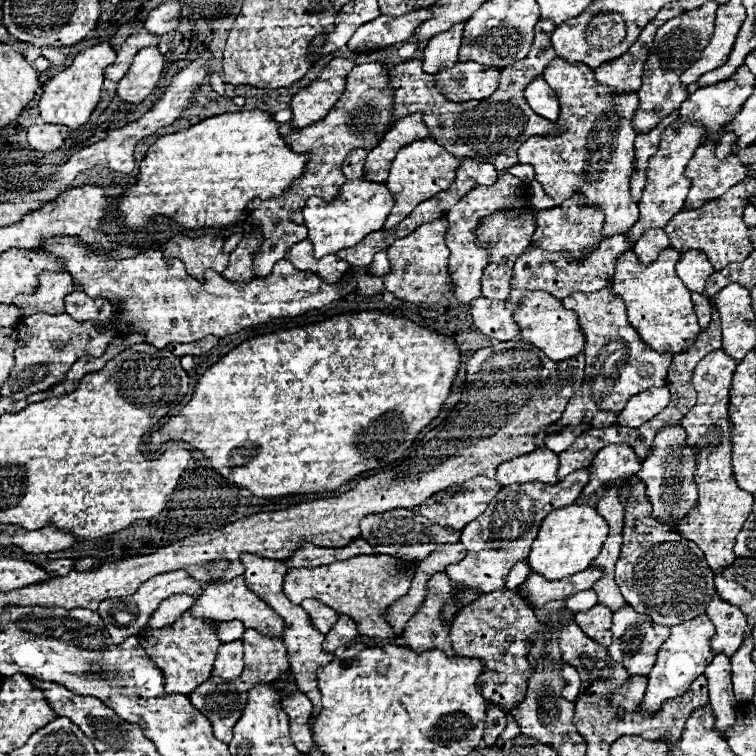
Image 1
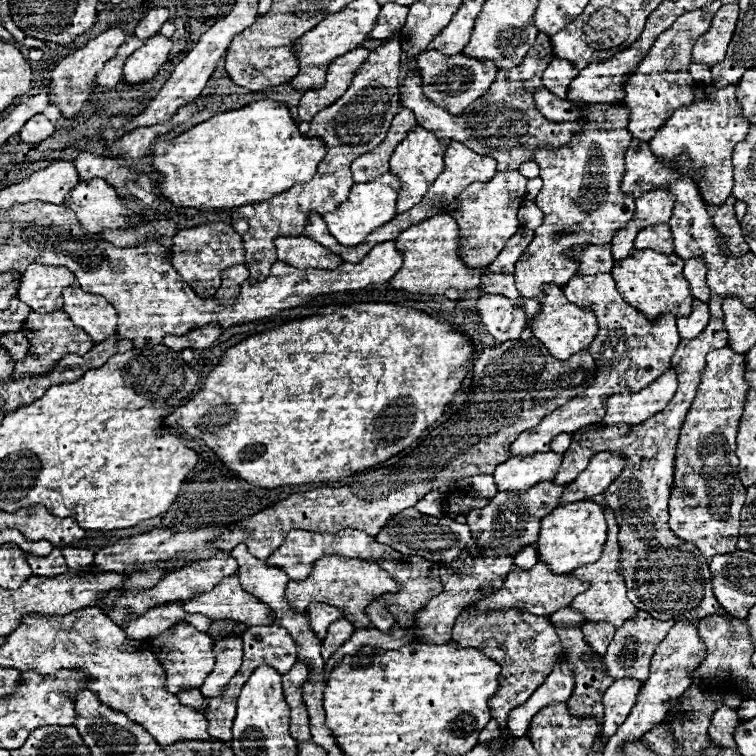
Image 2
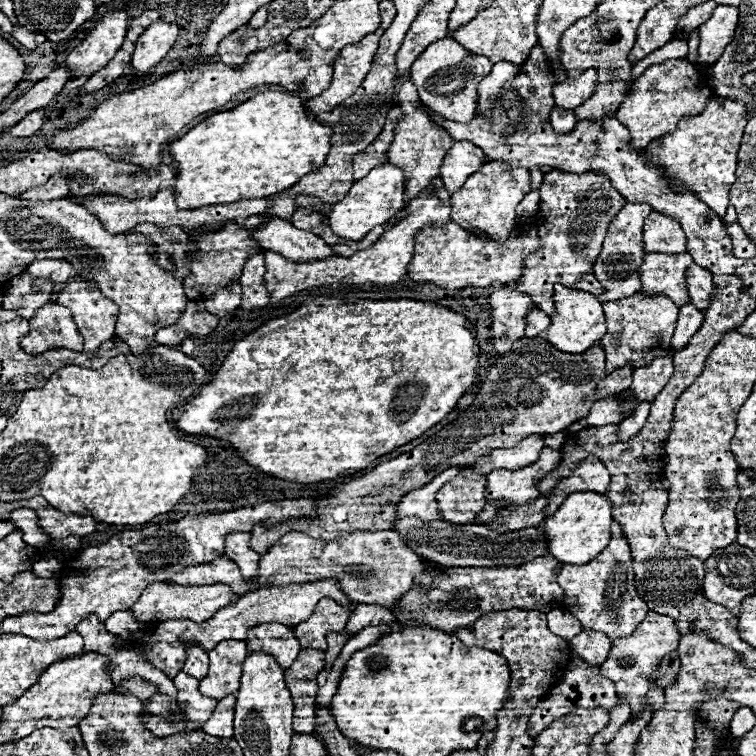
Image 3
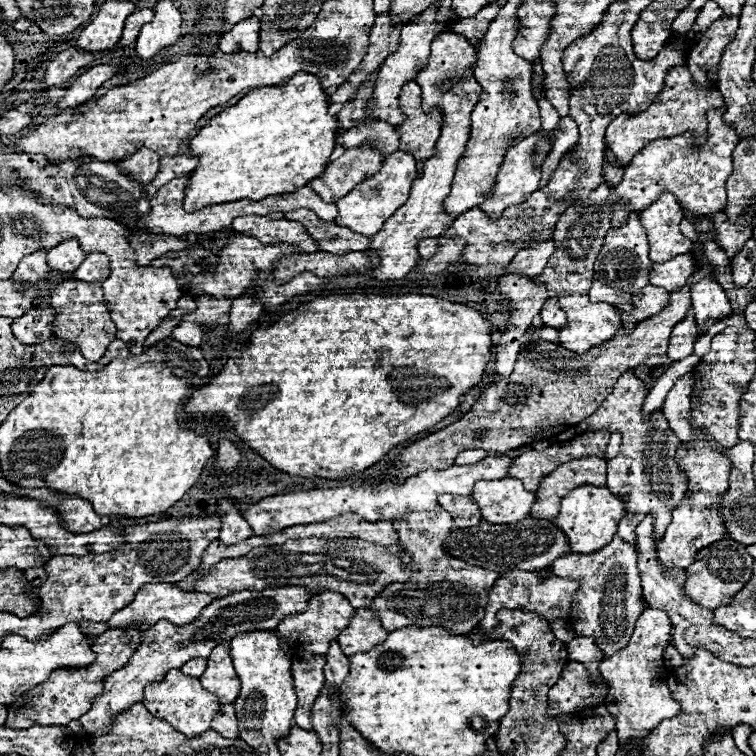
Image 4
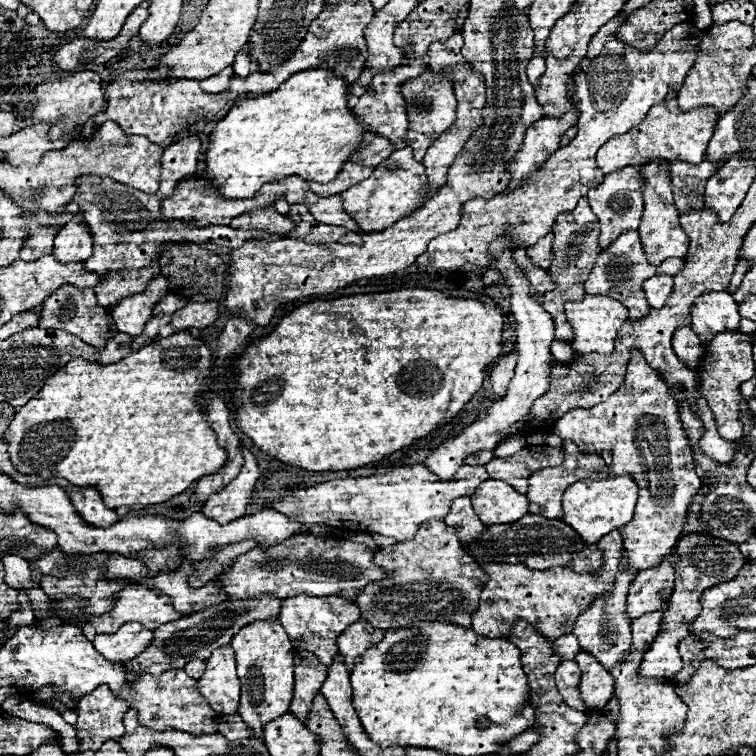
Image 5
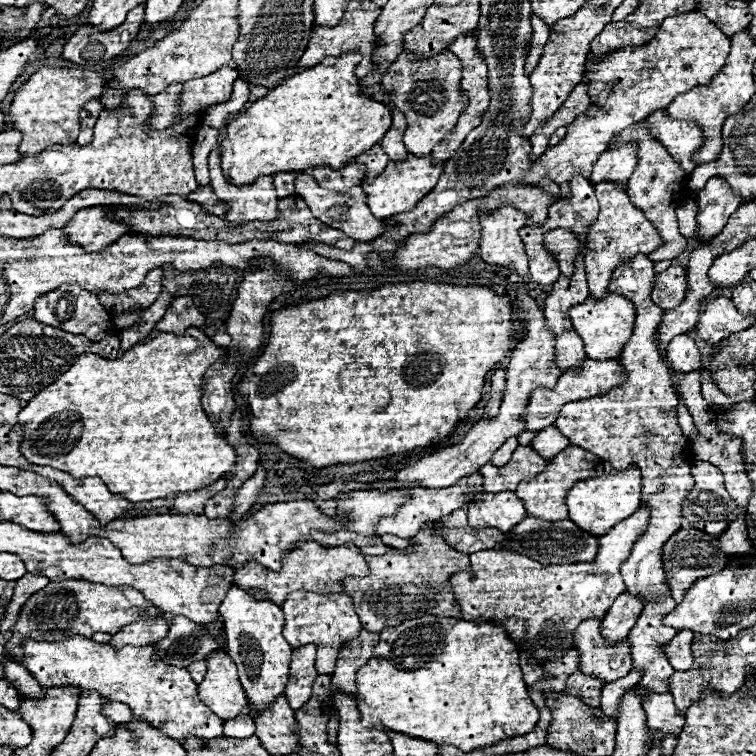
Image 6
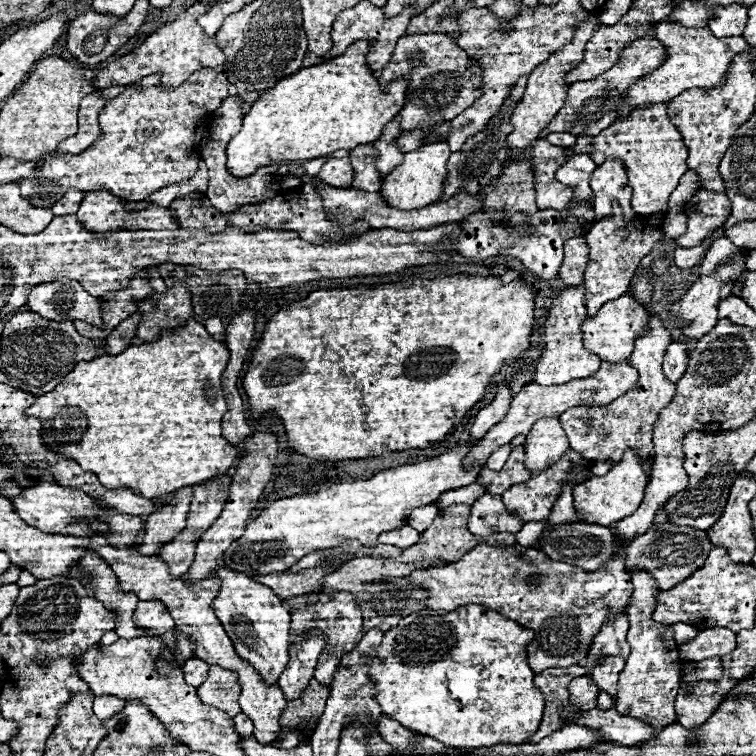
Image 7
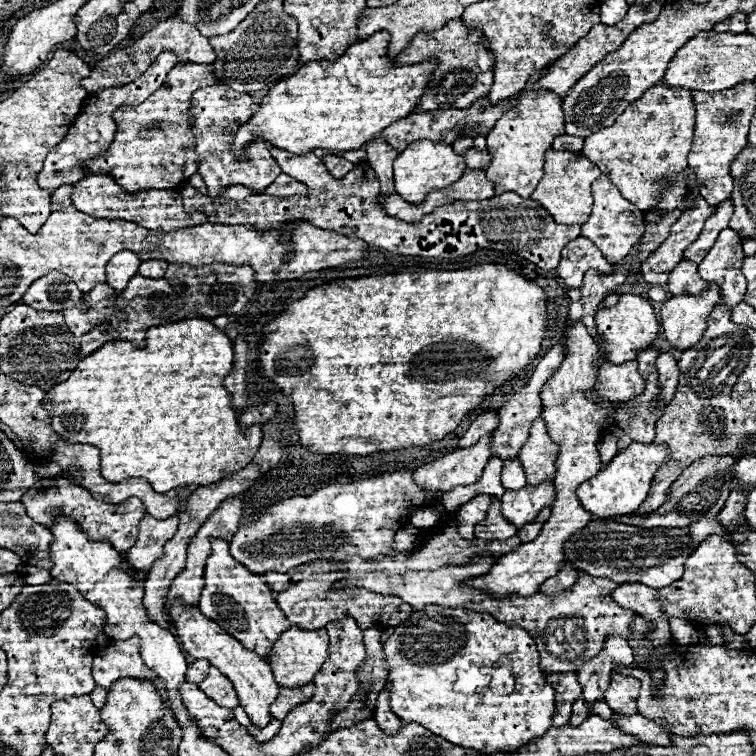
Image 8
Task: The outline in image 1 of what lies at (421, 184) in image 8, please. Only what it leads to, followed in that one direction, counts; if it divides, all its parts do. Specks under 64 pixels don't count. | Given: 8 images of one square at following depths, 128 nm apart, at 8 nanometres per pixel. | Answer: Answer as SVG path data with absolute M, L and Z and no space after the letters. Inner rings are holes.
M348 180L340 188L340 196L332 202L324 202L322 198L308 198L302 208L304 224L308 228L308 240L314 244L314 258L322 258L326 254L334 254L336 250L344 250L356 246L364 236L382 230L386 216L394 206L394 198L384 184L364 182L364 180Z

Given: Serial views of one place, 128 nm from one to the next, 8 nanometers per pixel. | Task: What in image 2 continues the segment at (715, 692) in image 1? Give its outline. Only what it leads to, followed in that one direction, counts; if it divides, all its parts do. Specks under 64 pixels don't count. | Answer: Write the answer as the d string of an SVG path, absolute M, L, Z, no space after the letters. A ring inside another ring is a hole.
M718 706L716 712L714 712L714 716L712 716L712 724L708 728L710 740L716 746L736 748L736 742L734 742L736 724L738 724L736 708L732 708L732 706Z

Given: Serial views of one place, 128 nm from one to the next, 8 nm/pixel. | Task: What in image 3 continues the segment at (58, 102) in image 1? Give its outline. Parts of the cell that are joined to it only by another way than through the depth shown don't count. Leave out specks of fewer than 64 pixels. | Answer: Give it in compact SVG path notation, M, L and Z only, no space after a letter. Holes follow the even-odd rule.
M110 12L106 14L98 26L86 34L86 40L76 46L68 58L68 74L70 80L80 76L90 76L92 72L104 68L116 50L124 44L124 34L128 32L128 14L126 12Z

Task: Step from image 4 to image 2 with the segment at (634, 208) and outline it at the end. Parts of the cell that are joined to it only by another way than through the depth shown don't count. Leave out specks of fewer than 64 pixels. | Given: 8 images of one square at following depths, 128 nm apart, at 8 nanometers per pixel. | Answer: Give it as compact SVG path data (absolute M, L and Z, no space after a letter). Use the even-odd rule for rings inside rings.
M702 86L694 94L694 102L688 106L682 106L668 118L668 122L656 132L652 138L652 152L654 156L666 156L676 158L680 154L686 154L694 164L694 178L698 178L698 172L702 166L704 176L700 178L700 192L706 202L720 206L730 194L732 194L732 150L734 146L744 140L748 134L748 122L740 114L740 106L736 102L736 86Z

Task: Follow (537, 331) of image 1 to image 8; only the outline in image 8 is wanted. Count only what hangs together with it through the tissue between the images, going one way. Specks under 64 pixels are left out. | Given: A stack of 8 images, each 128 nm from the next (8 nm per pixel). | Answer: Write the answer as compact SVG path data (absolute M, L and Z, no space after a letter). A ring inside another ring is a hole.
M622 294L618 304L612 308L602 308L596 312L596 330L594 342L604 342L602 352L608 356L608 362L612 364L624 364L628 360L634 360L638 350L642 346L650 346L656 340L658 334L658 318L652 308L652 304L636 294Z

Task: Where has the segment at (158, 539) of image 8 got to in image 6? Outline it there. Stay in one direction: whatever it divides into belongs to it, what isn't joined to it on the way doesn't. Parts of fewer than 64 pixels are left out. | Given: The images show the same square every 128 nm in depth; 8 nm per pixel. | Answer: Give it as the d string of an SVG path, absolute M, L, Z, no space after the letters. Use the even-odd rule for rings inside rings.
M226 476L216 480L212 486L206 486L204 490L194 490L194 492L182 492L174 500L174 512L176 514L202 514L204 512L204 502L212 498L212 494L218 494L226 486Z

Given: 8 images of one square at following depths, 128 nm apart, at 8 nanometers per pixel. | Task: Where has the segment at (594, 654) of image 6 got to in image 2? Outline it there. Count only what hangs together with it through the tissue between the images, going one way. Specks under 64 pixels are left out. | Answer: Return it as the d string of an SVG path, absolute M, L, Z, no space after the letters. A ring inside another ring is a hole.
M604 506L604 512L606 512L606 520L608 520L608 540L604 544L602 558L598 562L594 562L594 564L580 566L578 570L572 572L574 578L588 580L590 588L584 594L576 596L572 600L572 604L570 604L570 608L580 610L588 622L608 622L614 628L620 628L626 620L636 616L638 608L626 598L626 586L624 586L624 582L620 580L620 576L616 572L618 570L618 562L620 562L620 546L618 546L618 524L616 524L614 510L610 506Z

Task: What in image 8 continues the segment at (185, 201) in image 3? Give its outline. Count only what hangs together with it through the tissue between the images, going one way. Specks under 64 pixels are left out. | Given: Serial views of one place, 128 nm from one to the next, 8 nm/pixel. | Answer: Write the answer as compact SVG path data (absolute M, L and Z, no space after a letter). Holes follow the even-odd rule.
M384 30L376 32L352 44L340 58L308 62L292 76L280 80L262 98L252 118L240 126L232 142L232 152L242 156L244 146L256 140L296 156L314 150L358 150L392 122L410 116L428 86L436 62L394 66L392 58L386 56L388 36L390 34Z

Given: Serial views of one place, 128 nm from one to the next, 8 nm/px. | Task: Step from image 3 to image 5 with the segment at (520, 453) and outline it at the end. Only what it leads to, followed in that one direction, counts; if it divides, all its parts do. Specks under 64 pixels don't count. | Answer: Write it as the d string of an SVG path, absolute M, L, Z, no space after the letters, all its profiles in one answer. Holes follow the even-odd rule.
M414 464L414 466L394 468L388 474L370 476L370 478L340 478L340 480L332 480L332 482L322 482L318 486L288 494L268 506L272 506L274 510L280 510L282 514L288 514L288 518L300 518L300 524L326 524L326 526L334 526L334 528L374 532L374 534L382 534L382 536L392 536L398 542L402 542L402 540L410 540L416 534L418 524L428 522L432 518L436 518L436 520L444 518L448 514L454 498L472 496L474 490L478 488L478 484L482 484L484 480L488 480L488 472L484 470L484 466L464 464L456 472L456 478L448 478L448 482L444 482L442 478L436 478L436 474L432 474L428 470L428 466Z

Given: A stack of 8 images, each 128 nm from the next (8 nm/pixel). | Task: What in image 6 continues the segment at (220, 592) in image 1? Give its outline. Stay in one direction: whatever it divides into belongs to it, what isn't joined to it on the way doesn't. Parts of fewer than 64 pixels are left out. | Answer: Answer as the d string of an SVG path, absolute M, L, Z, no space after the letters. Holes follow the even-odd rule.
M62 580L62 582L50 582L46 588L38 590L30 596L30 600L22 606L20 618L14 624L14 632L10 642L6 644L6 650L14 652L16 658L22 654L22 642L26 638L36 638L44 642L52 640L64 640L72 634L80 634L90 638L94 632L106 632L116 634L122 626L128 622L136 622L136 618L156 618L164 616L160 608L156 608L152 602L148 602L140 590L132 590L126 586L104 586L104 584L92 584L86 580Z

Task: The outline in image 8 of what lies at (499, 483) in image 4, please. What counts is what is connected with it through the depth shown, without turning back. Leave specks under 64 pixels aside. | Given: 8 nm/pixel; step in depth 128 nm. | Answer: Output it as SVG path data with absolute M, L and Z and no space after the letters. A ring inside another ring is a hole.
M492 496L492 506L488 508L488 514L484 522L478 522L474 528L474 536L482 540L506 540L516 534L516 526L512 526L502 514L500 514L500 498Z

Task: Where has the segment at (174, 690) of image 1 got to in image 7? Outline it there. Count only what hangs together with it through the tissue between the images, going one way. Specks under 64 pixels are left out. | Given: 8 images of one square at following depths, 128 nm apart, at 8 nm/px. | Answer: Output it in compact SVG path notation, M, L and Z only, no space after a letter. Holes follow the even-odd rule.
M190 658L184 666L184 678L188 684L192 686L200 686L200 682L204 682L204 678L208 676L208 664L204 660L198 660L198 658Z

